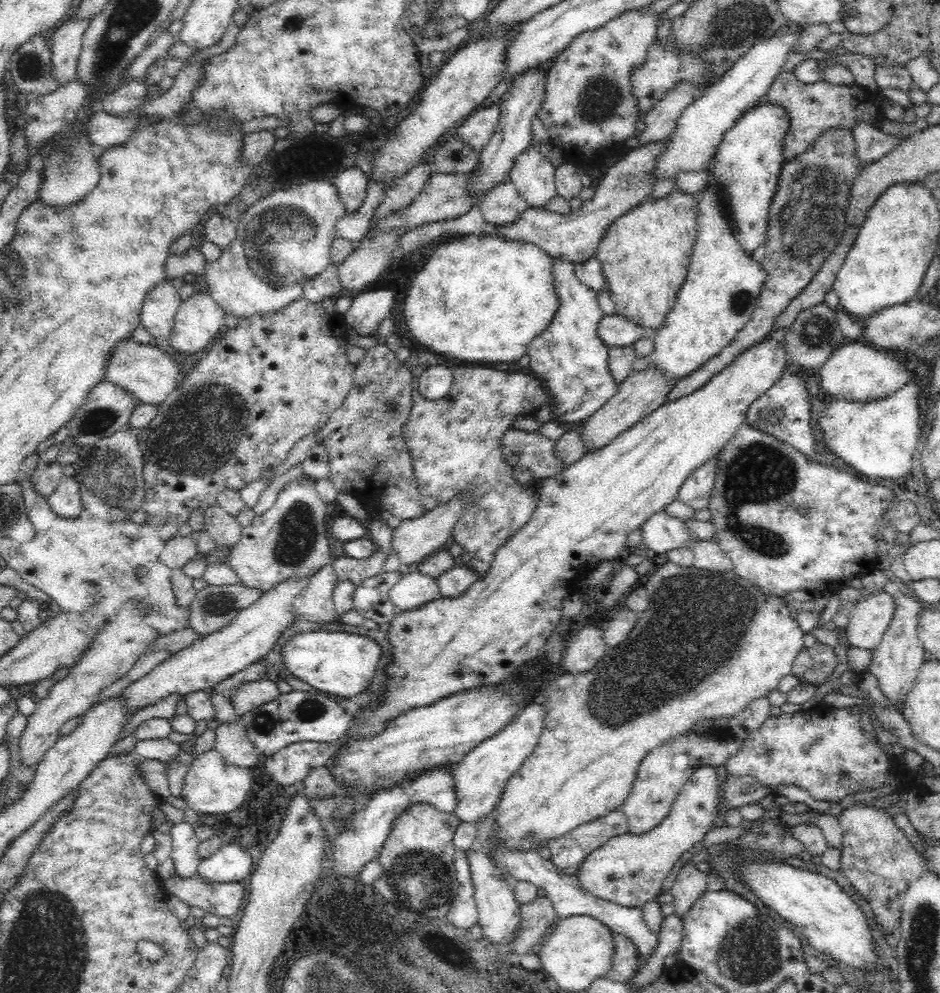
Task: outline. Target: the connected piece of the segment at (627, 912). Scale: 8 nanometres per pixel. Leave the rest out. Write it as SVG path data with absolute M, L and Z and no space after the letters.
M510 848L510 851L498 851L495 860L504 866L504 871L509 874L513 881L528 881L544 890L544 894L552 901L557 919L572 915L588 915L607 925L611 931L623 934L637 947L639 954L650 956L657 946L657 936L646 928L642 919L641 908L626 908L616 903L589 895L582 890L577 875L564 876L558 872L556 865L550 860L540 857L538 851L518 851Z

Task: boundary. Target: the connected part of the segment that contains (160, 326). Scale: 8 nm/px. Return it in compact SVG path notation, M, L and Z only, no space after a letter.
M164 278L162 283L148 291L142 303L140 324L158 341L170 336L175 313L182 302L177 290L168 278Z

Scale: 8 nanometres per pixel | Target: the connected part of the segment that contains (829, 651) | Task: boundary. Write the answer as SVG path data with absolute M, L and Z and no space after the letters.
M816 640L811 648L807 648L810 657L813 659L812 667L800 678L809 685L818 687L828 681L828 677L833 674L837 666L837 654L834 648L827 646Z

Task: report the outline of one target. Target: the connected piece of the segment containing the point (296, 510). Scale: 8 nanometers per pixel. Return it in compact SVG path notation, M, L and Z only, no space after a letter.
M303 473L278 491L272 507L243 528L241 538L230 551L229 566L241 584L266 593L290 578L311 578L320 568L332 564L326 540L326 506L318 497L314 480Z

